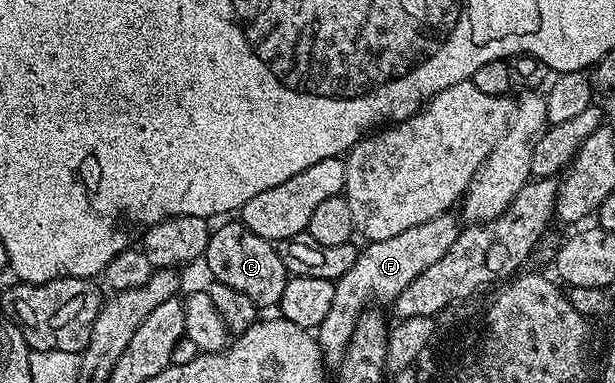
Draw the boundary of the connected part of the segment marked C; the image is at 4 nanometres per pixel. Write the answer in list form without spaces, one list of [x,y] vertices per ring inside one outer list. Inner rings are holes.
[[[241,222],[223,224],[212,231],[205,261],[211,271],[210,279],[217,284],[233,286],[233,290],[241,290],[261,310],[274,309],[278,305],[281,294],[285,294],[285,286],[289,273],[285,262],[281,262],[278,247],[272,241],[261,238],[261,234],[253,234]]]

